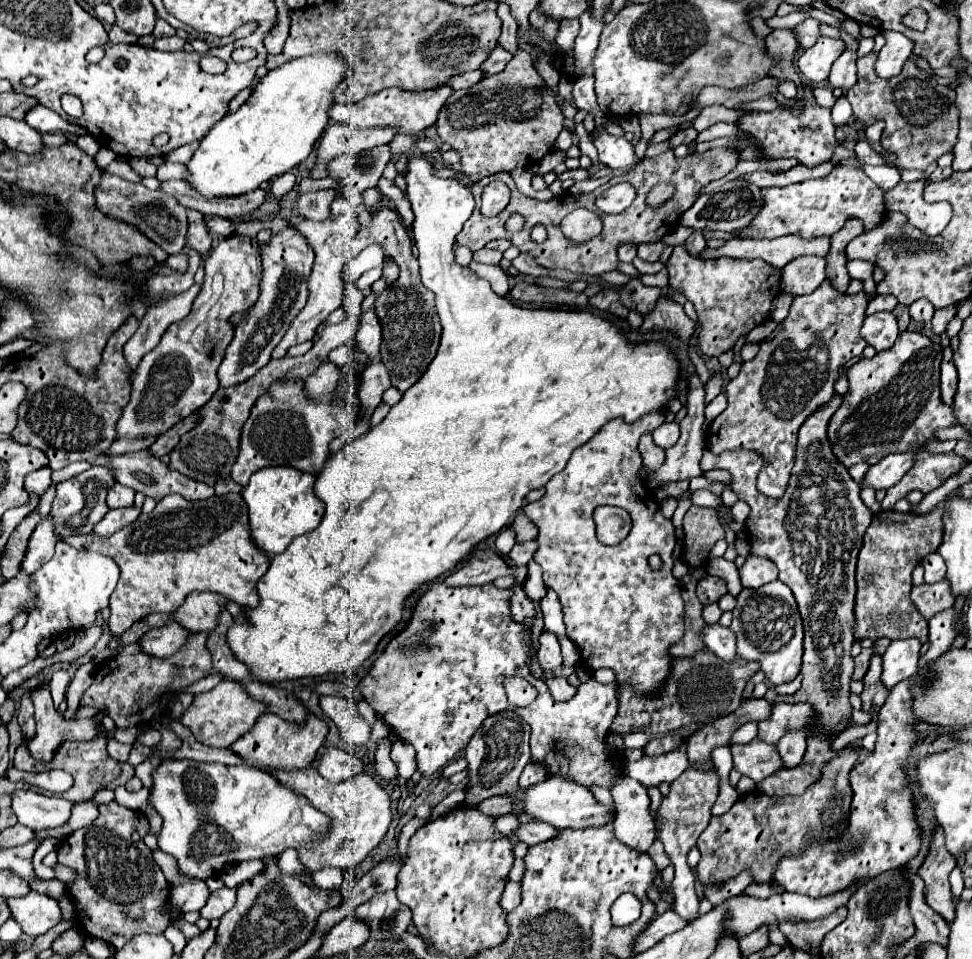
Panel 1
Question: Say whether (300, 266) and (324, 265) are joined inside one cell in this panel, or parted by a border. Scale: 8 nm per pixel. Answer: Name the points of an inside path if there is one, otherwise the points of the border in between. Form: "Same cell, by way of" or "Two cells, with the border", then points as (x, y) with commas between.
Two cells, with the border (305, 306), (309, 297), (308, 281), (313, 269), (315, 253), (312, 247), (310, 247), (308, 240), (305, 240), (304, 235), (299, 233), (295, 227)

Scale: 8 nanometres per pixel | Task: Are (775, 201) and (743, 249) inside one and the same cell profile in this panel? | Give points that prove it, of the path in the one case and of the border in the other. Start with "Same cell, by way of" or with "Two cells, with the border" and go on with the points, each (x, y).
Two cells, with the border (736, 238), (737, 240), (770, 240), (792, 235), (801, 237), (801, 239), (805, 239), (806, 241), (813, 241), (818, 237), (830, 238)

